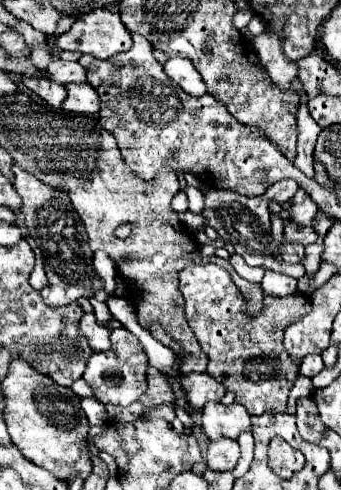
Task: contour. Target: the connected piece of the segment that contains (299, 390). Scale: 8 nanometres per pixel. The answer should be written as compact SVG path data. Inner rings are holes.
M305 376L297 378L297 382L295 382L293 390L291 390L291 396L289 396L289 404L287 404L287 410L291 414L295 414L295 402L297 402L297 398L311 394L311 388L313 388L313 384L311 384L309 378L305 378Z

